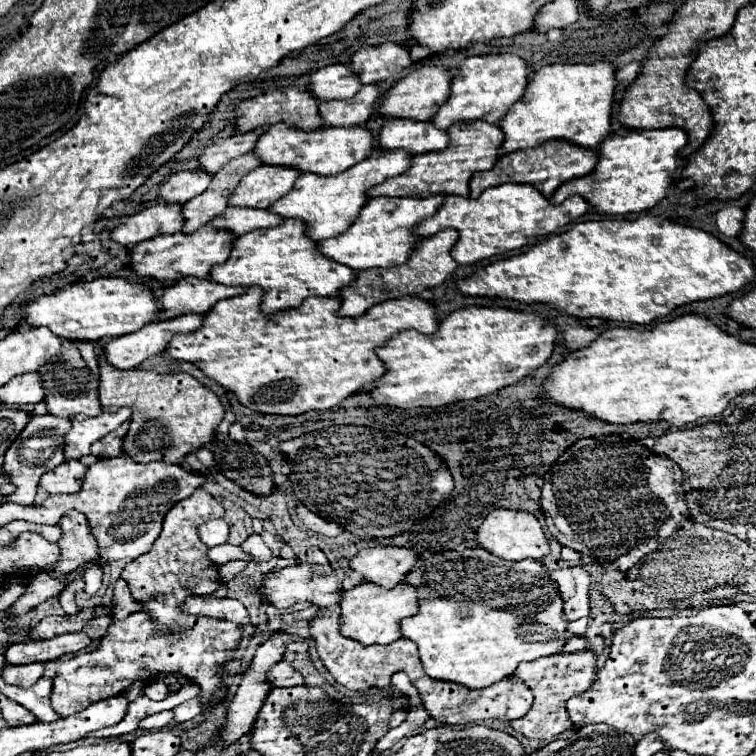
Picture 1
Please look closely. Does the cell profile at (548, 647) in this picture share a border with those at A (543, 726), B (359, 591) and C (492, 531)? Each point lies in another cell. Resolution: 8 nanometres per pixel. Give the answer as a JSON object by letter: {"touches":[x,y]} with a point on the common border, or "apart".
{"A":{"touches":[534,659]},"B":{"touches":[418,605]},"C":{"touches":[508,560]}}

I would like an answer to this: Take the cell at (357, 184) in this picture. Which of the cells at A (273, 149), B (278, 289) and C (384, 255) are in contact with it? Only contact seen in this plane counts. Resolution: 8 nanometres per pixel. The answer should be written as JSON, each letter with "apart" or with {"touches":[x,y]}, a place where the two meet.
{"A":{"touches":[339,171]},"B":{"touches":[303,225]},"C":{"touches":[348,226]}}

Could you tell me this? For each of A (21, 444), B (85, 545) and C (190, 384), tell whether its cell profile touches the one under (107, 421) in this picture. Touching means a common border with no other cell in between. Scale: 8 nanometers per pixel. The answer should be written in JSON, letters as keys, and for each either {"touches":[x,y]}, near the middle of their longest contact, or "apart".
{"A":{"touches":[63,439]},"B":"apart","C":{"touches":[121,408]}}

